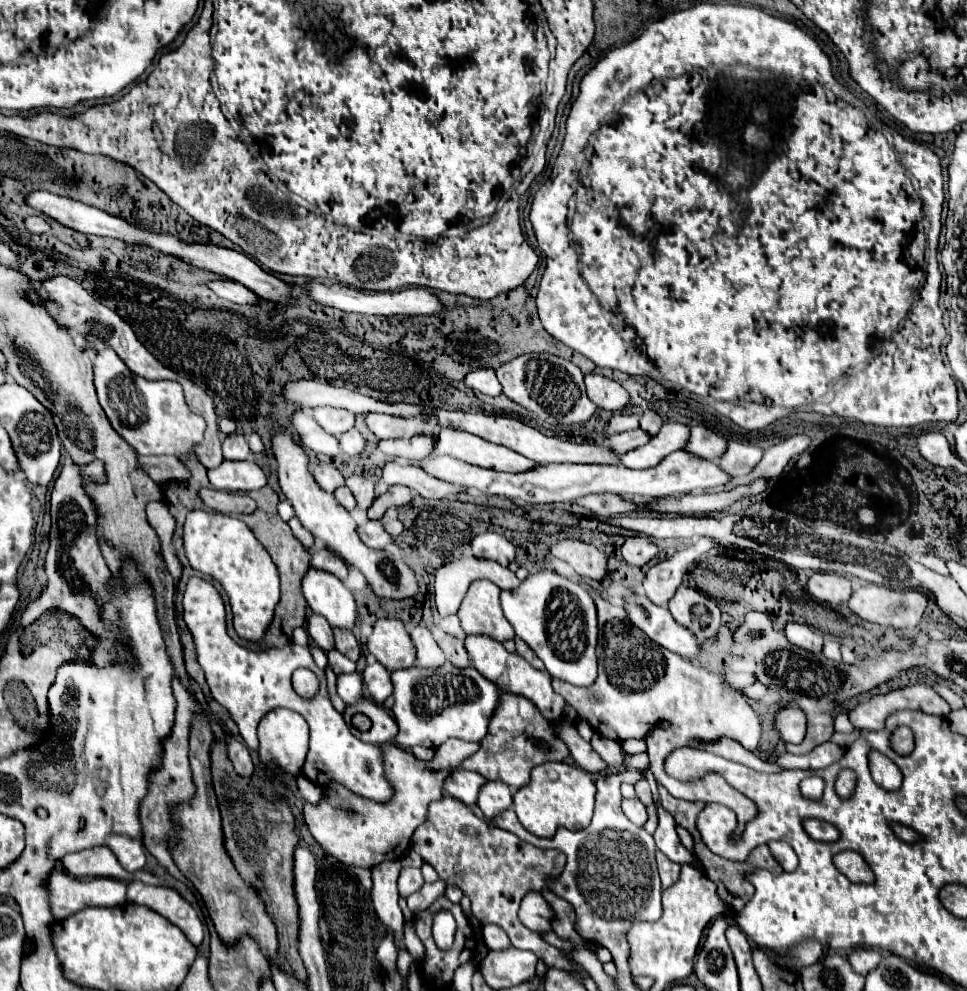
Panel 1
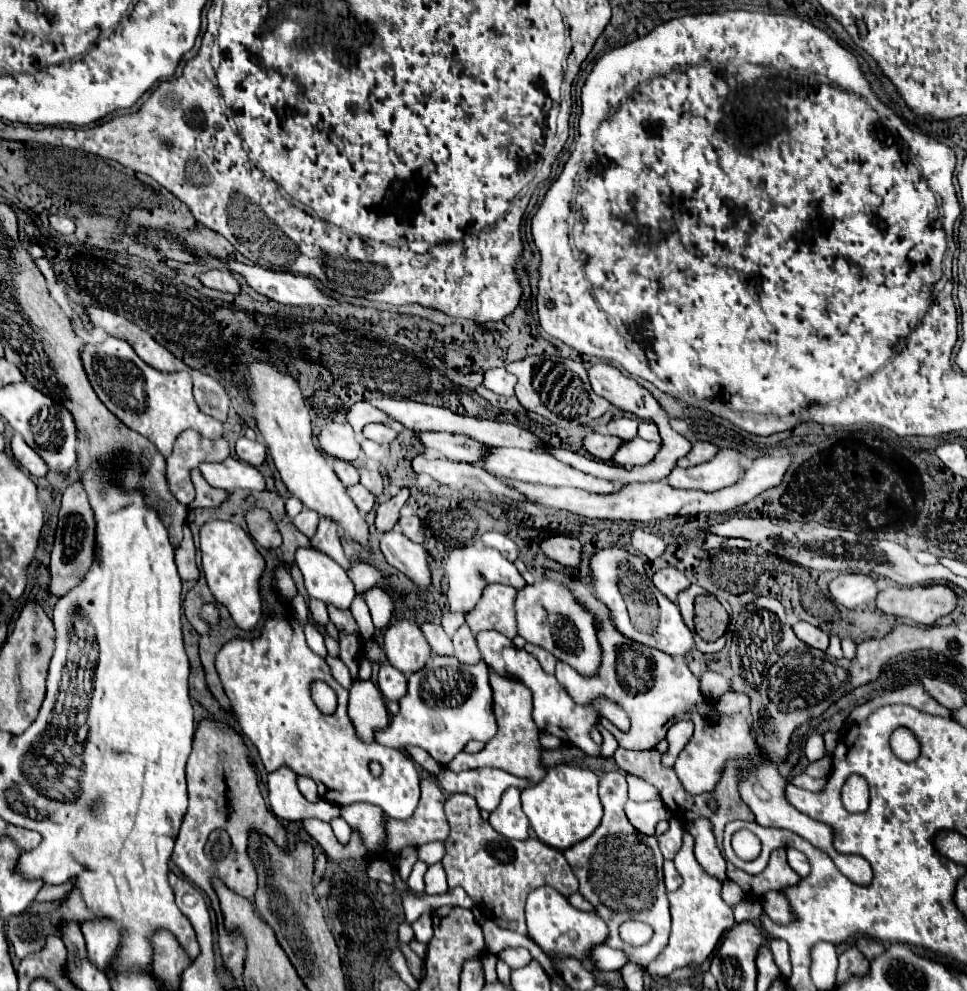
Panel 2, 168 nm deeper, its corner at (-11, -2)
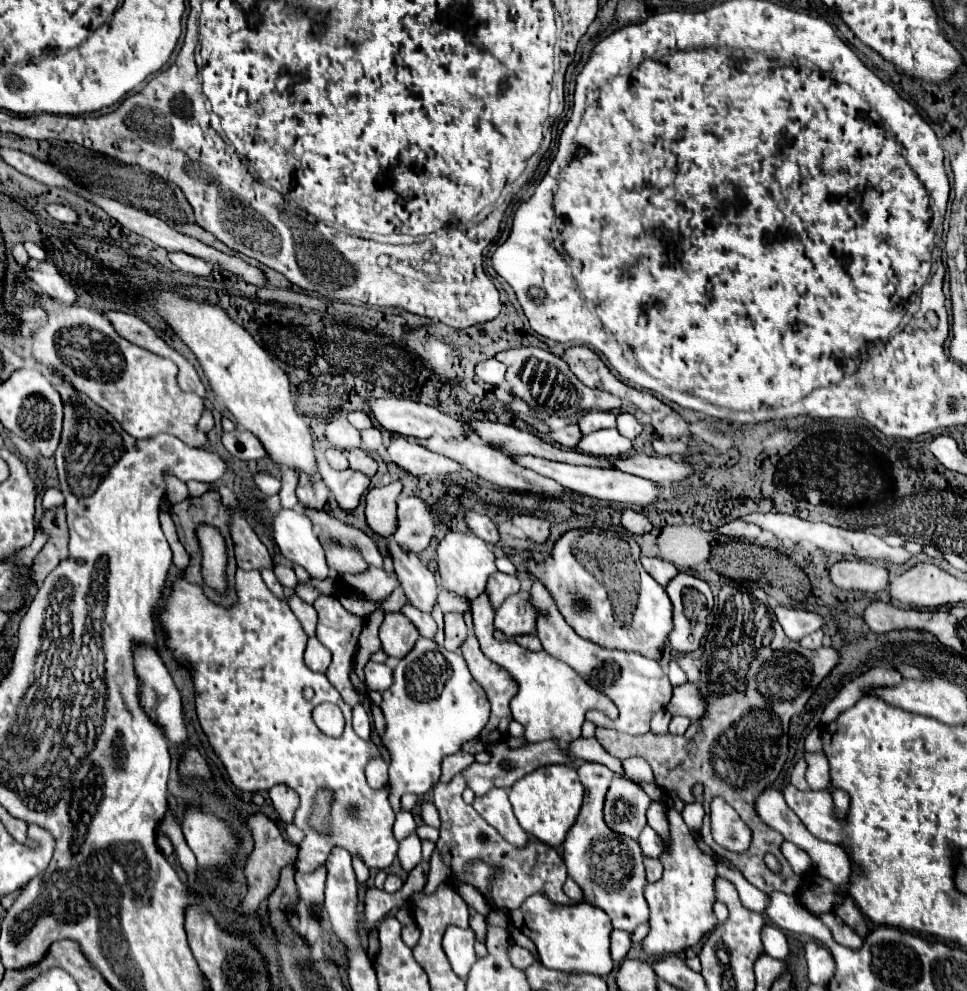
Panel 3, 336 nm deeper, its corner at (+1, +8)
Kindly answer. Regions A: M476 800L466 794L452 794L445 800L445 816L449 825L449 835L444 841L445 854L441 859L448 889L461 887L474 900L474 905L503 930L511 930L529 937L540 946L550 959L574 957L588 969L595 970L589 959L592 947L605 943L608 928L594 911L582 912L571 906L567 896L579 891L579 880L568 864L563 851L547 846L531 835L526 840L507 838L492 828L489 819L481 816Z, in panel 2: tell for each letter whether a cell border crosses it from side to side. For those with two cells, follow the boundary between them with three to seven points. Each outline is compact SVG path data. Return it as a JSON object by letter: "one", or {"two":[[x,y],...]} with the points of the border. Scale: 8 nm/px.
{"A":{"two":[[566,897],[548,884],[539,885],[528,894],[524,903],[524,922],[529,936]]}}

